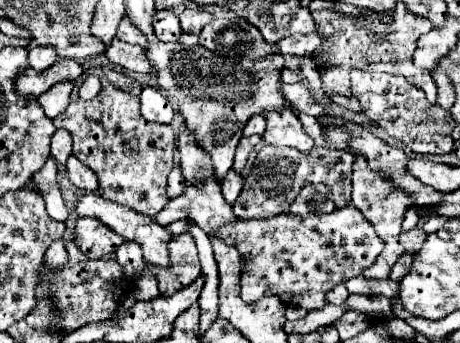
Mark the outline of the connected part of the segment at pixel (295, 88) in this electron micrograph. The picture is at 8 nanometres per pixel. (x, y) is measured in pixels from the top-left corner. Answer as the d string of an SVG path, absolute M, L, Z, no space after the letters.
M303 83L281 85L281 91L283 91L283 97L287 97L287 103L297 111L303 111L303 113L313 115L313 117L327 113L323 109L323 105L309 93L309 89Z

